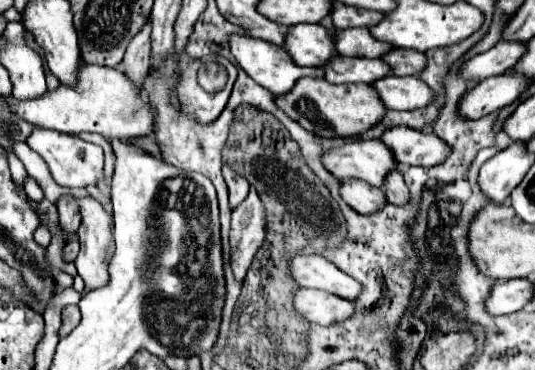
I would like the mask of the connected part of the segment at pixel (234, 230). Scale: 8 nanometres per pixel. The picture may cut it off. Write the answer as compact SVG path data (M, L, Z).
M250 188L248 198L232 212L232 224L230 224L230 266L236 282L244 280L246 270L256 254L256 248L260 248L262 242L264 242L264 206L256 196L256 190Z

